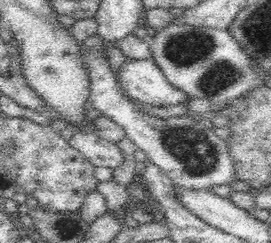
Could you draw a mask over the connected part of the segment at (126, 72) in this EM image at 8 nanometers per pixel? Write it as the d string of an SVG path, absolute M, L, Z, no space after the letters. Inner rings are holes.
M151 59L127 60L116 71L115 77L127 98L135 99L150 108L184 105L183 101L190 99L166 81L160 68Z

